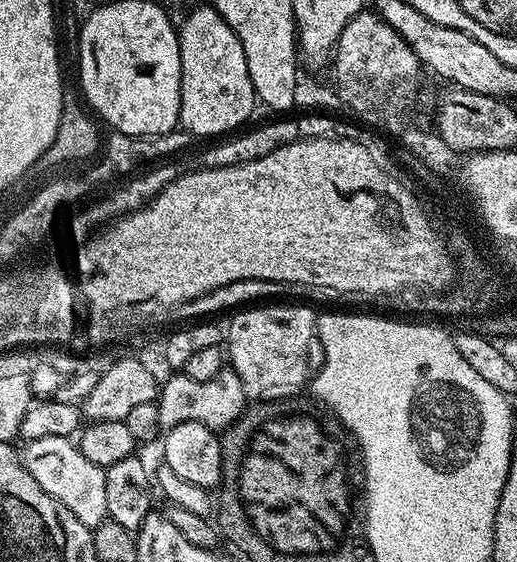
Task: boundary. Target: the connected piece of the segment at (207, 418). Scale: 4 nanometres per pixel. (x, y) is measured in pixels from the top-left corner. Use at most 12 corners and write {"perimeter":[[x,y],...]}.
{"perimeter":[[236,371],[162,384],[160,428],[197,421],[219,433],[248,406]]}

